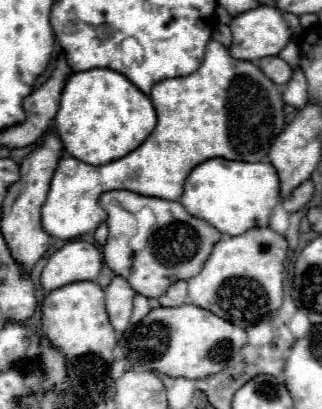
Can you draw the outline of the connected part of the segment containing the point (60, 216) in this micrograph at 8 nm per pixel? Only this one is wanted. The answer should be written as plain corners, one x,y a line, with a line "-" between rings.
216,40
208,42
206,58
196,72
182,78
168,78
158,82
150,92
150,100
156,108
158,124
154,128
154,136
150,134
134,152
104,166
90,166
72,156
64,156
58,162
58,168
48,190
48,198
42,206
42,226
50,236
60,240
72,240
82,234
94,232
106,220
106,212
100,206
100,194
108,190
122,188
142,196
178,200
184,192
184,180
188,178
192,168
196,168
204,160
226,158
262,162
268,156
272,142
284,128
284,100
280,88
268,76
264,76
264,72
254,62
232,58
230,50

